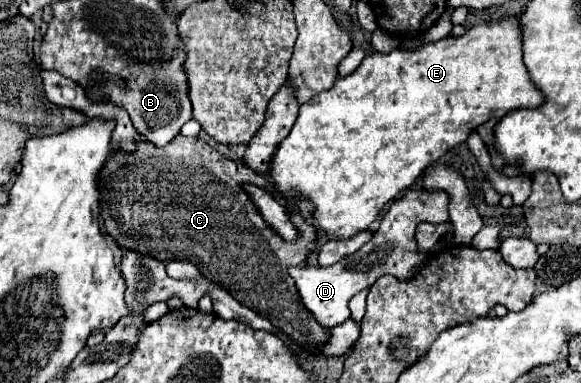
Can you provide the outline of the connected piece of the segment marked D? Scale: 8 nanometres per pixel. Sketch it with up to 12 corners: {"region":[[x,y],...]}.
{"region":[[408,191],[360,251],[330,267],[290,267],[328,329],[382,275],[412,279],[430,255],[416,227],[448,221],[448,195]]}

